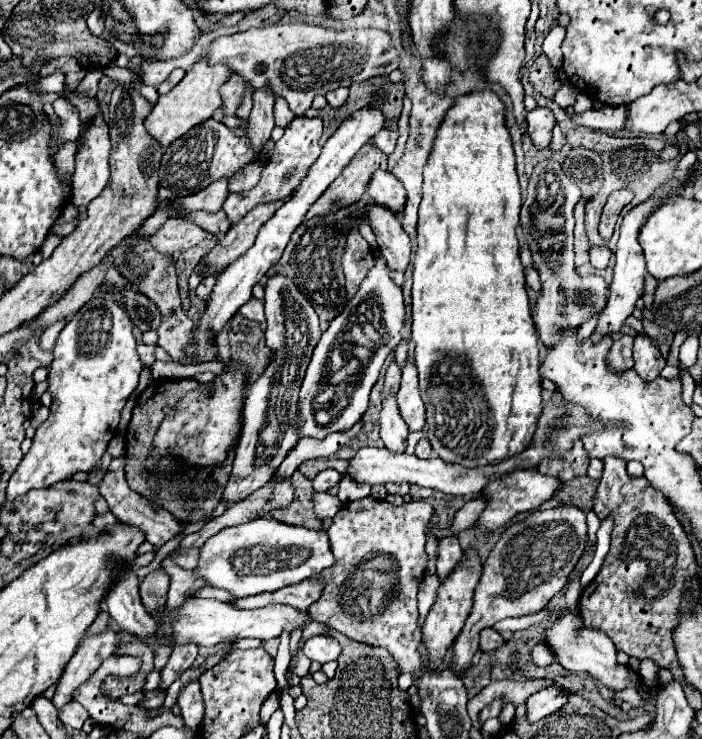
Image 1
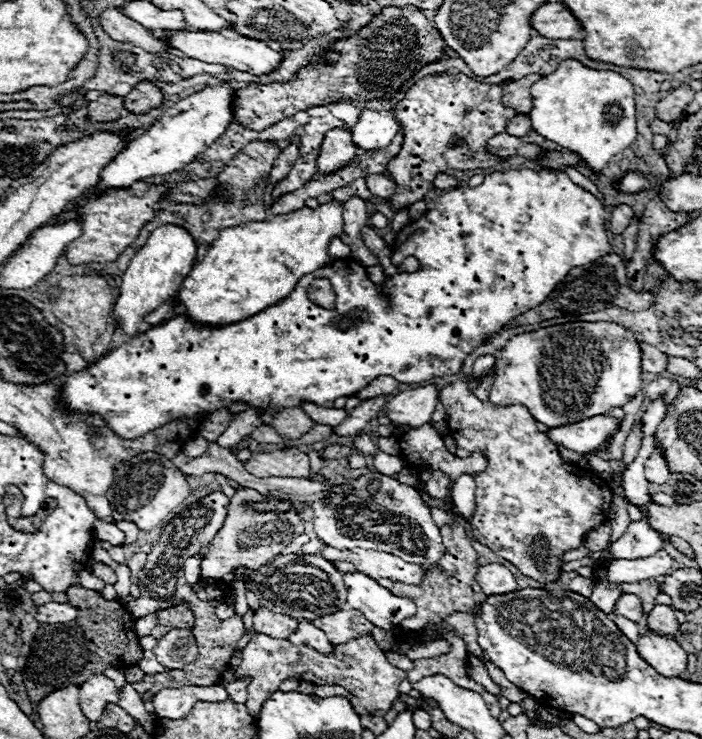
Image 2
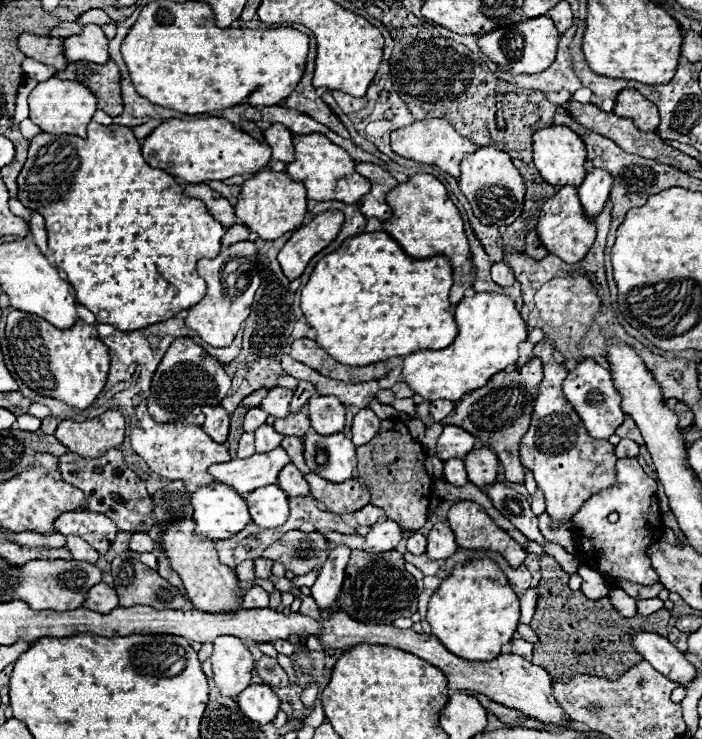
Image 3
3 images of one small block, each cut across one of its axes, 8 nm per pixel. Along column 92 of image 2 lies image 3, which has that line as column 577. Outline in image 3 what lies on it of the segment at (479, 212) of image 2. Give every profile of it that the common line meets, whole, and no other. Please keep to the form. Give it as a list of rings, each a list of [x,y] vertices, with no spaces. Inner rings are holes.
[[[584,358],[582,362],[578,362],[574,370],[570,370],[570,374],[562,384],[562,392],[564,398],[572,404],[572,408],[582,418],[588,434],[596,440],[608,440],[622,426],[626,418],[624,412],[620,410],[620,396],[612,384],[610,372],[602,368],[598,362],[594,362],[592,358]]]

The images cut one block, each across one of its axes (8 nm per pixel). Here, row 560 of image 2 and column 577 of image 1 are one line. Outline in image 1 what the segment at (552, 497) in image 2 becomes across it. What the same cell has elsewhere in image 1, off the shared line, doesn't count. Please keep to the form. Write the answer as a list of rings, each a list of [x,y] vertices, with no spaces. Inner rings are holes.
[[[558,506],[552,510],[536,510],[524,522],[508,526],[488,560],[484,562],[482,578],[474,590],[474,606],[454,642],[452,670],[466,672],[472,656],[480,648],[480,630],[490,628],[504,618],[520,618],[540,612],[546,602],[564,588],[568,574],[574,570],[586,550],[586,514],[576,506]]]

